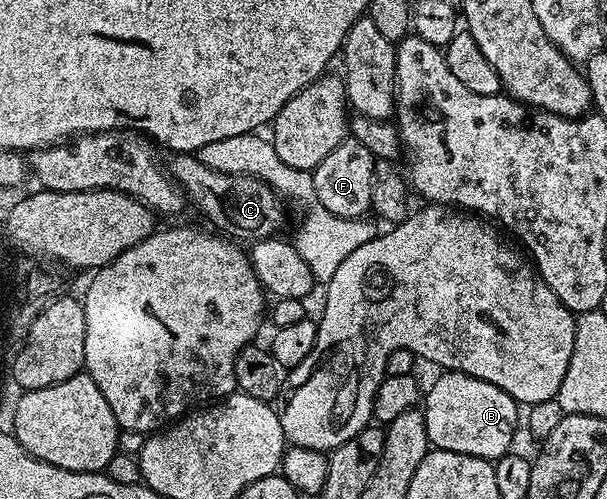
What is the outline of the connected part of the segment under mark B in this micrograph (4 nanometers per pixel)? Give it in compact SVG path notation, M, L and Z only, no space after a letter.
M445 371L433 381L433 386L423 393L423 412L427 423L427 439L434 449L455 451L459 455L475 455L484 461L496 463L504 453L514 448L513 436L517 433L518 398L507 395L495 383L487 383L483 379L475 379L475 375Z

